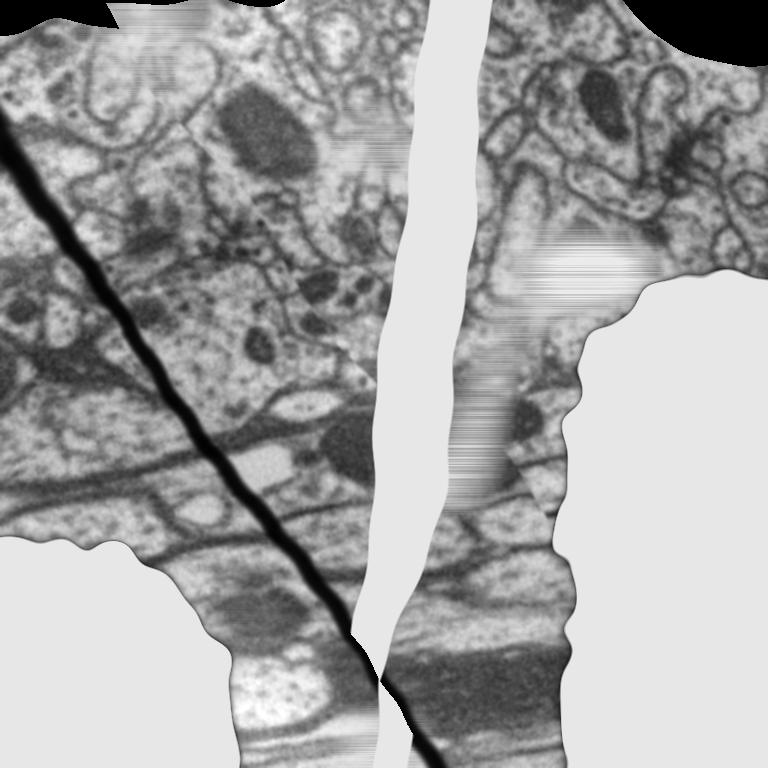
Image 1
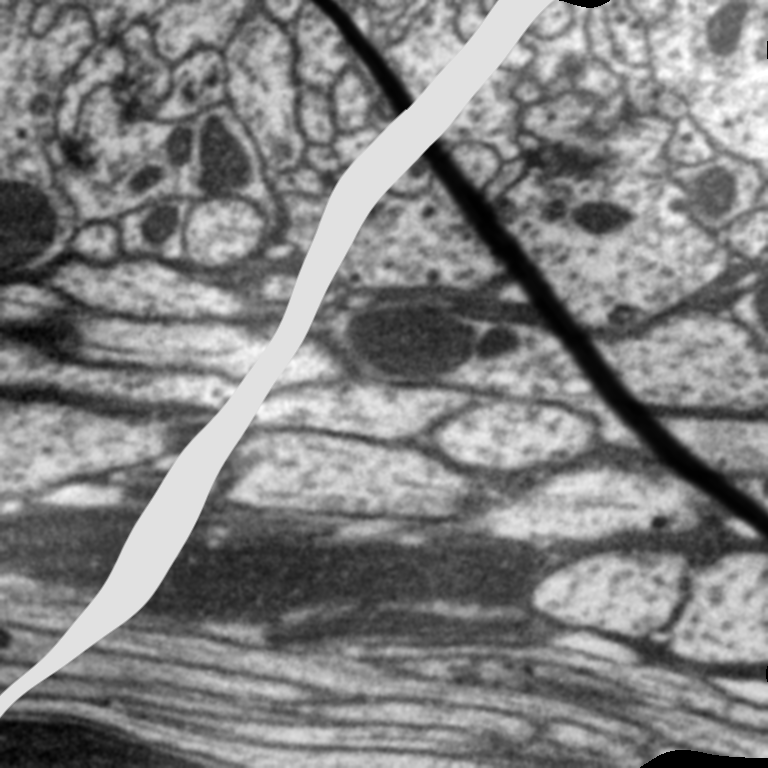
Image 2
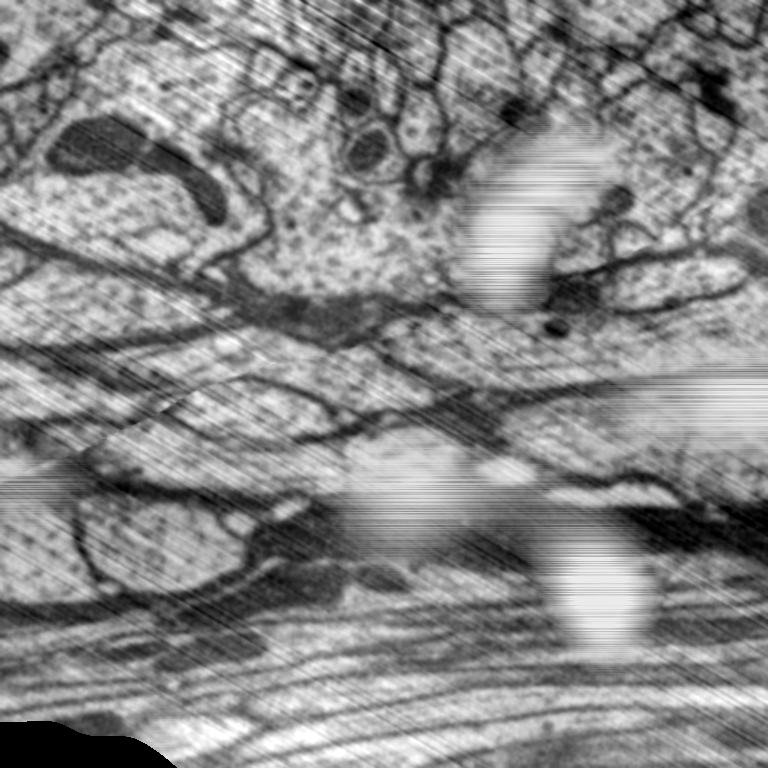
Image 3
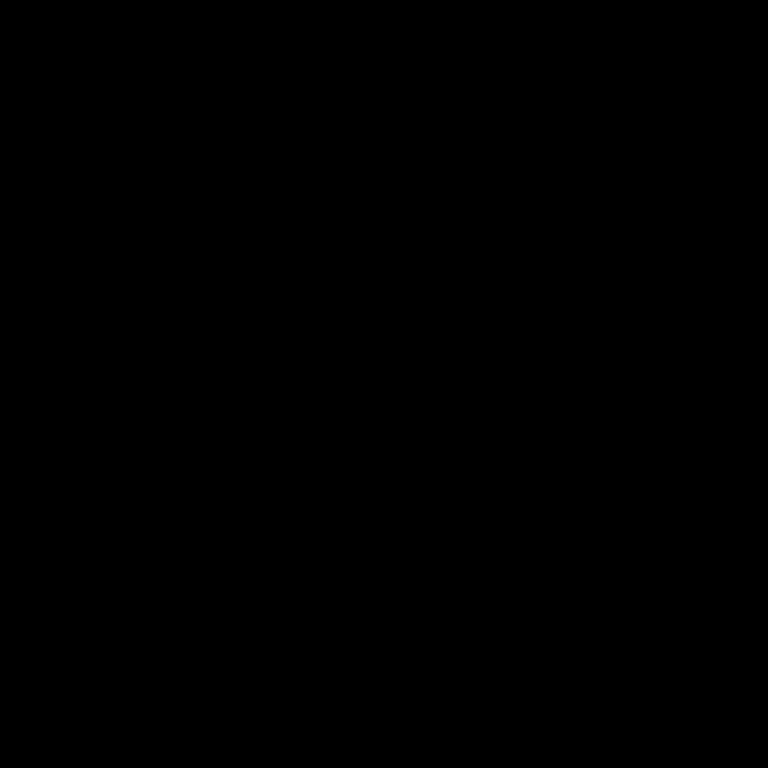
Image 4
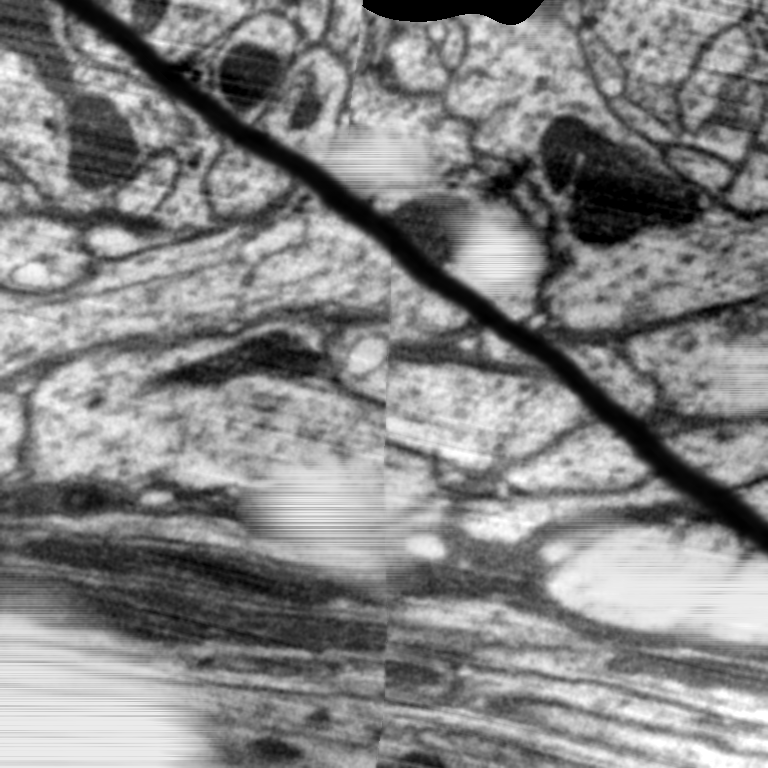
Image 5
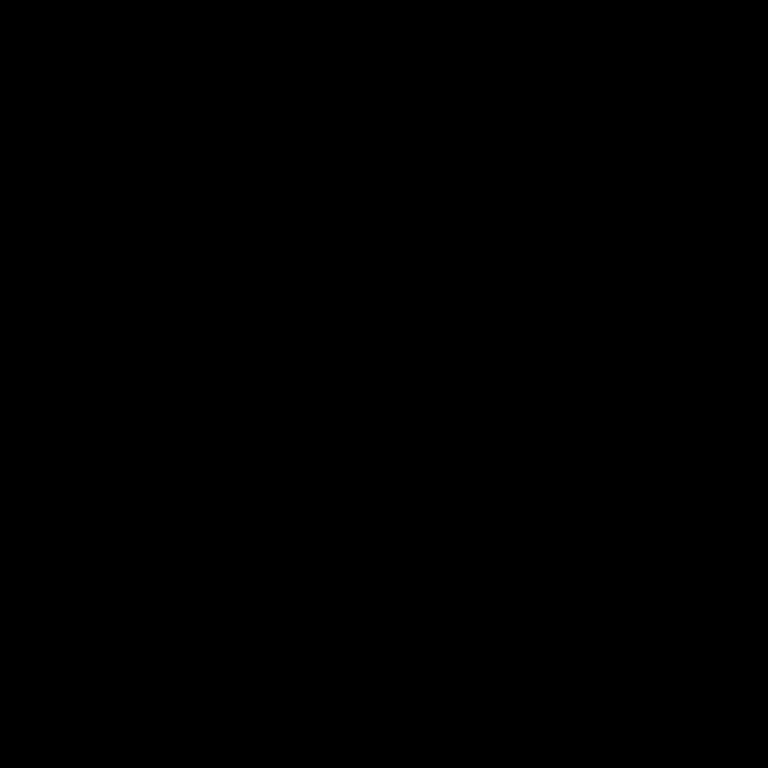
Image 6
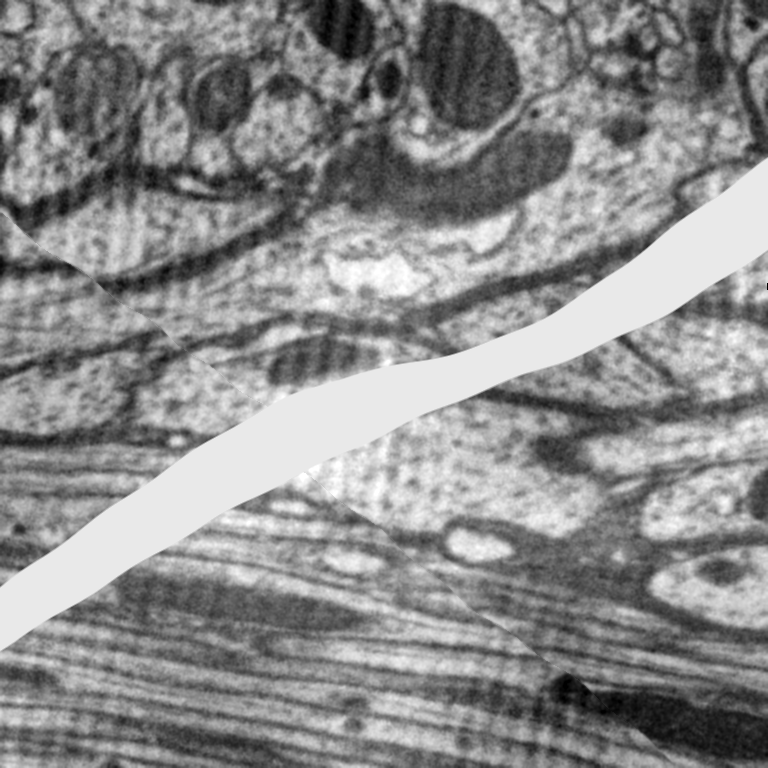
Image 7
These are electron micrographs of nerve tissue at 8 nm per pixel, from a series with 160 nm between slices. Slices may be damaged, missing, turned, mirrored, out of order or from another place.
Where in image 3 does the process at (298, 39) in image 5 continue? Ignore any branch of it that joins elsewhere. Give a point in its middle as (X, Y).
(479, 83)

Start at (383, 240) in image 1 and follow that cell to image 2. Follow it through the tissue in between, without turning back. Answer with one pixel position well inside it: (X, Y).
(348, 96)

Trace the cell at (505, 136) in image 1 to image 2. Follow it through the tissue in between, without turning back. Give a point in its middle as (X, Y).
(281, 5)

